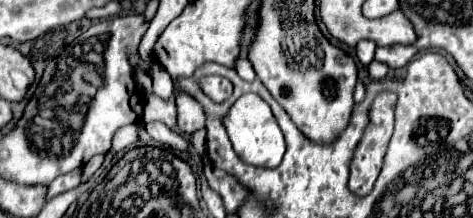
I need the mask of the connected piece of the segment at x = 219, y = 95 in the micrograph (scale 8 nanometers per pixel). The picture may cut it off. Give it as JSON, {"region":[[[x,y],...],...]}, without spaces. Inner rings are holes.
{"region":[[[203,77],[203,79],[199,79],[199,85],[201,85],[201,91],[205,95],[209,95],[211,101],[217,101],[217,103],[225,101],[233,91],[231,83],[227,79],[219,79],[219,77]],[[225,85],[227,85],[227,89],[225,89]]]}

